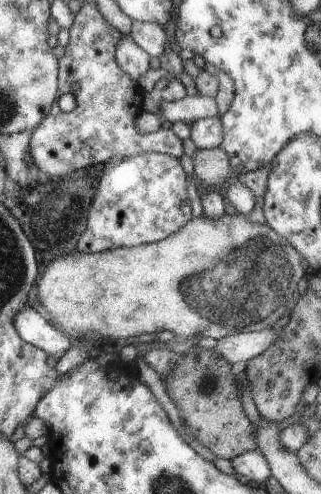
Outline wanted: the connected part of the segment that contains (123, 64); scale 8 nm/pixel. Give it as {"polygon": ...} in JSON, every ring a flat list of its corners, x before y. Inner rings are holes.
{"polygon":[[123,35,119,44,117,44,117,48,115,48,117,65,136,83,137,79,150,68,149,58,137,44,134,44,130,35]]}

